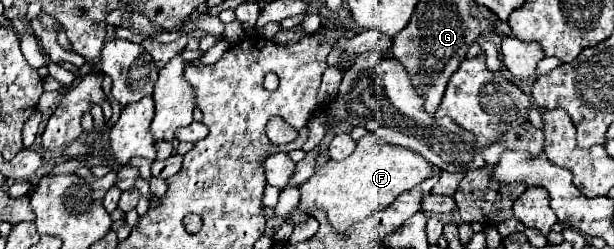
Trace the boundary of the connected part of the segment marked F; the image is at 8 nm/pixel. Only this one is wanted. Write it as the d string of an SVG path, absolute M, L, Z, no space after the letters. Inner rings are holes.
M366 133L348 159L326 161L310 179L306 179L306 183L298 185L298 213L310 217L312 211L322 209L334 231L344 233L356 221L362 221L370 213L388 207L400 193L412 189L422 179L430 177L430 173L430 163L424 157L412 153L410 149L388 145L374 133Z

